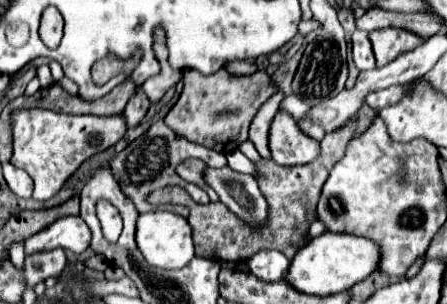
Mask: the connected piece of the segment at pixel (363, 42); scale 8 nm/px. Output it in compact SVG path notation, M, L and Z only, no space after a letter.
M363 30L353 32L353 62L359 70L371 70L375 66L369 32L363 32Z

